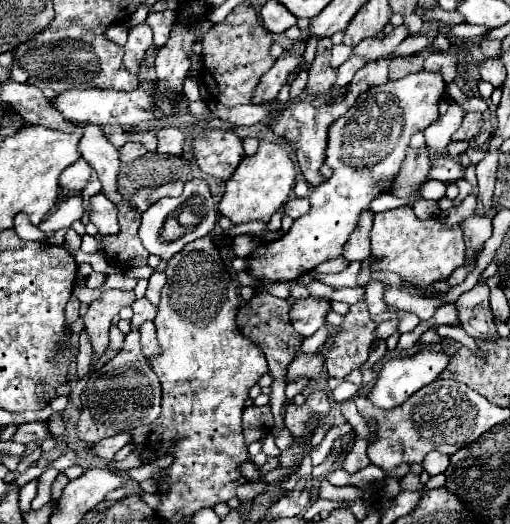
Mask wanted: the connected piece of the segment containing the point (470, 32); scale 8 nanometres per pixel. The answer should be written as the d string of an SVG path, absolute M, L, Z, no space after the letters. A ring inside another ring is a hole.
M465 22L449 26L449 32L451 32L453 36L457 36L457 38L475 38L475 36L485 34L485 30L487 30L485 26L472 25Z

